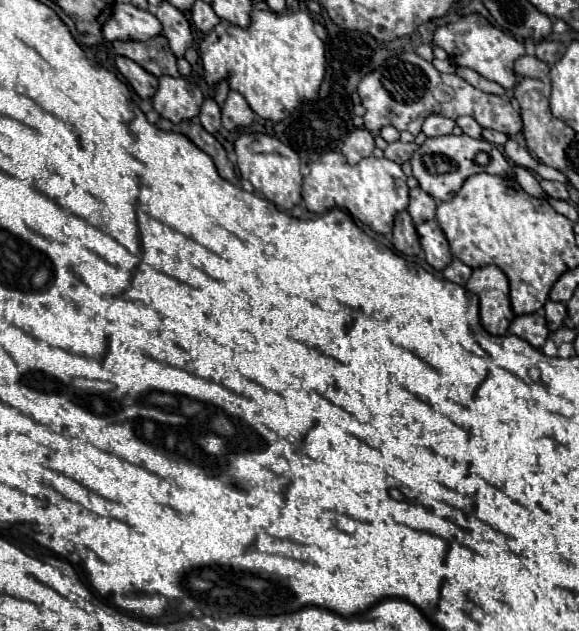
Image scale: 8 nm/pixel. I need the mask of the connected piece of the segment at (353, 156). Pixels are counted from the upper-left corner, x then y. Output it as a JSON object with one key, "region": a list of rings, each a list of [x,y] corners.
{"region":[[[355,129],[349,133],[349,137],[345,139],[343,147],[341,147],[341,153],[347,157],[347,161],[351,165],[359,163],[361,159],[369,157],[375,149],[375,141],[373,141],[373,135],[367,131],[367,129]]]}

